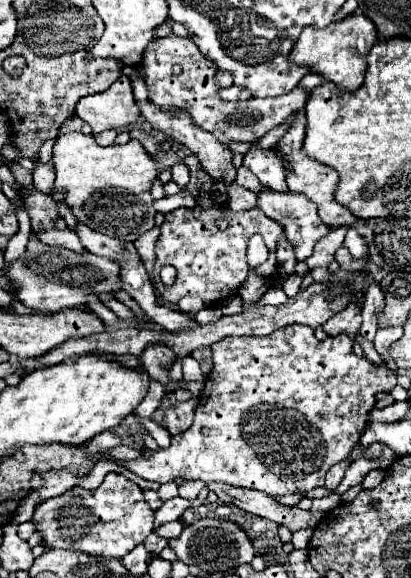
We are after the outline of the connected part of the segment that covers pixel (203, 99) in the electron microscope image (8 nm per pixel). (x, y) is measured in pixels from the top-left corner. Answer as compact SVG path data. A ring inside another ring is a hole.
M169 34L165 38L155 38L151 44L147 44L143 54L143 72L145 82L149 88L149 100L155 106L175 106L183 108L191 114L195 124L207 132L211 132L217 140L225 142L255 142L261 136L265 136L271 128L279 126L291 112L303 110L307 92L305 88L297 86L289 94L275 96L275 98L257 98L257 100L245 100L245 102L223 102L217 94L219 86L215 82L215 64L201 56L199 48L195 48L191 38L181 38L175 34ZM181 66L181 76L173 76L171 68Z

